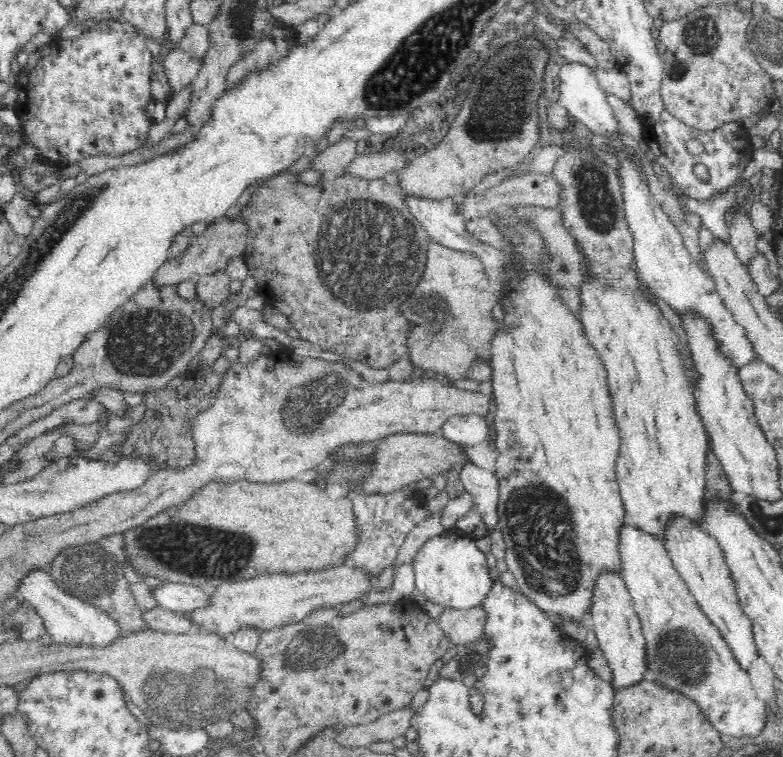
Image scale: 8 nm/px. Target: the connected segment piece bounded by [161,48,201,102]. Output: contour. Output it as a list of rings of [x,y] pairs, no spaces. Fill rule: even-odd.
[[[180,48],[171,49],[161,60],[162,72],[166,76],[166,101],[170,101],[188,83],[194,80],[201,62],[195,62]]]

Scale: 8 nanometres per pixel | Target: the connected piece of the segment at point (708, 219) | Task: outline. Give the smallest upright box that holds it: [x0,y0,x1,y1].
[682,193,732,246]

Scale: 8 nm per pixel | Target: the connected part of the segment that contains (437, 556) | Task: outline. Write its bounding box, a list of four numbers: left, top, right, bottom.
[411,528,494,610]

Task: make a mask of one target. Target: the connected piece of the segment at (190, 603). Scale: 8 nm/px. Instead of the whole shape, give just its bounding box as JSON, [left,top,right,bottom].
[148,581,206,614]

